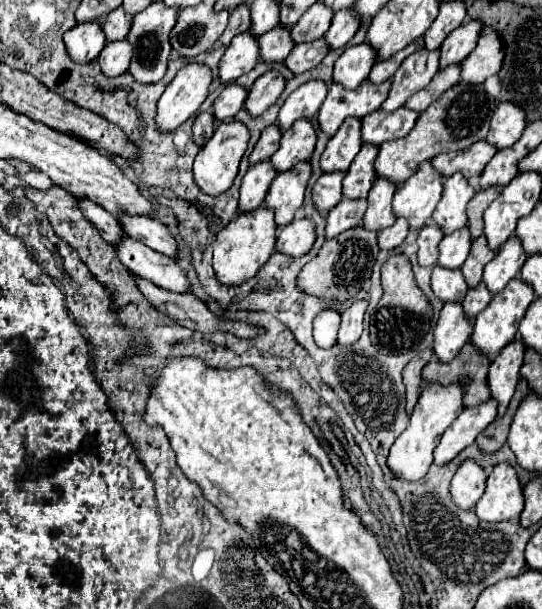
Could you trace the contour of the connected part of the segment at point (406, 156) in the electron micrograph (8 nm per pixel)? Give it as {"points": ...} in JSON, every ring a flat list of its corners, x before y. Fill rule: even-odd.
{"points":[[455,85,447,89,437,101,433,101,417,119,411,133,399,141,387,141,379,147,375,159,375,173,379,179,387,179,395,185,403,185,413,173,417,173,423,161,429,161,441,153,453,153,467,149,469,145,485,139,489,121,493,117,495,99,489,97,483,85]]}

